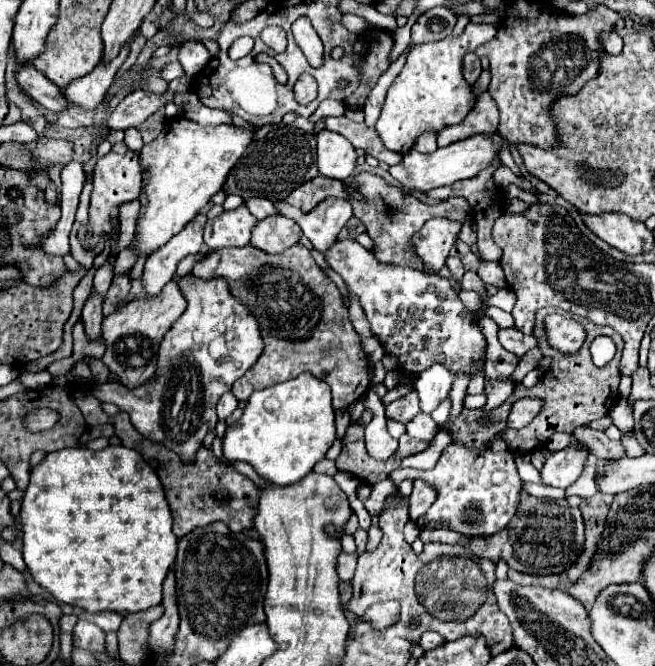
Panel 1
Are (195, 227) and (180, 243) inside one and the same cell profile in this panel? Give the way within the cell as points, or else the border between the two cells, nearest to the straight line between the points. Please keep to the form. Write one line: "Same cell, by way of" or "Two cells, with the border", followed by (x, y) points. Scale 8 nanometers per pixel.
Same cell, by way of (190, 235)

